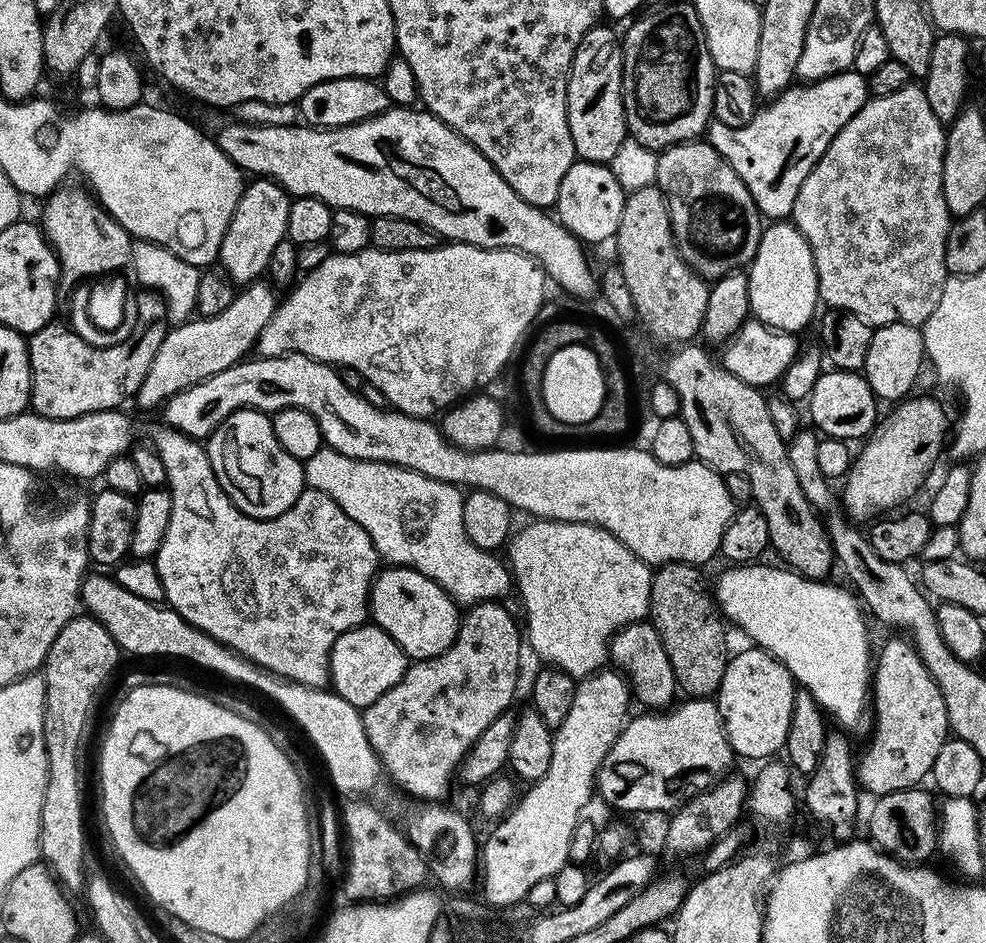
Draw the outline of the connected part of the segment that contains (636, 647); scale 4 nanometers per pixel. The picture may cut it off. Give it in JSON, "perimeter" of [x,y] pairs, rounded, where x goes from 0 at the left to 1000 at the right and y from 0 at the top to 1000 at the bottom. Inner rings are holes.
{"perimeter":[[[646,660],[627,667],[617,684],[617,694],[620,703],[626,704],[622,705],[636,721],[644,745],[646,742],[654,747],[652,750],[657,753],[673,753],[687,741],[686,720],[680,698],[675,698],[675,685],[671,685],[671,677],[667,677],[667,668],[663,668],[660,660]]]}

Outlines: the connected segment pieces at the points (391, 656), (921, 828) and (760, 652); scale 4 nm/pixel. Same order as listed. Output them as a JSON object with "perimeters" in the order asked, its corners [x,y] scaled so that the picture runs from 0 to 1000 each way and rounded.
{"perimeters":[[[[370,660],[364,666],[348,670],[343,681],[339,681],[333,707],[336,733],[368,753],[375,749],[375,744],[383,744],[383,740],[387,740],[396,727],[408,720],[415,703],[415,697],[410,695],[404,681],[391,672],[391,668],[379,660]]],[[[930,834],[928,836],[916,836],[898,844],[887,845],[883,849],[885,852],[884,858],[880,861],[879,890],[887,895],[889,899],[900,903],[902,908],[906,908],[908,912],[913,913],[914,916],[925,916],[926,913],[940,913],[937,911],[944,903],[948,905],[951,899],[951,853],[950,849],[945,849],[946,841],[942,840],[937,837],[937,834]]],[[[759,685],[756,691],[747,696],[745,692],[739,699],[736,715],[732,715],[730,733],[724,741],[730,749],[734,777],[747,803],[775,808],[794,794],[801,774],[801,757],[805,753],[808,729],[801,710],[773,687]]]]}

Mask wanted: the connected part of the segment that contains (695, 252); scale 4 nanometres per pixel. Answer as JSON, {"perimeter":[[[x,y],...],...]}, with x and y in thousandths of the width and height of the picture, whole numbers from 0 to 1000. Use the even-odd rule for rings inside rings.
{"perimeter":[[[713,147],[698,148],[694,153],[685,153],[672,158],[666,164],[667,180],[664,196],[677,215],[680,240],[686,253],[686,264],[698,281],[713,297],[725,299],[736,291],[762,281],[771,260],[773,230],[769,218],[765,218],[765,210],[761,210],[761,201],[744,185],[744,180]]]}

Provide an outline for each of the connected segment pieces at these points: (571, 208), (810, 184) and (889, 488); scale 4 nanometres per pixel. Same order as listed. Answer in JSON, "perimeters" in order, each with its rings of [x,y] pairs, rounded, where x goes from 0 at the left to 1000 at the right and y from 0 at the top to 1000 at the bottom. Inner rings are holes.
{"perimeters":[[[[585,169],[583,174],[574,180],[570,197],[566,197],[566,210],[562,217],[563,228],[569,238],[593,260],[609,259],[612,255],[620,256],[631,235],[631,218],[634,203],[627,197],[617,174],[600,174],[597,170]]],[[[922,91],[907,100],[884,102],[854,138],[842,151],[842,155],[834,163],[832,171],[822,180],[817,193],[813,193],[813,201],[809,201],[809,210],[805,210],[805,223],[801,233],[817,252],[824,266],[832,318],[840,327],[853,327],[856,331],[870,333],[880,344],[928,344],[936,346],[947,333],[947,324],[951,324],[951,316],[955,316],[957,300],[961,298],[959,286],[959,248],[967,235],[967,230],[959,223],[959,210],[955,210],[955,168],[957,166],[958,133],[943,117],[943,108],[939,104],[936,92]]],[[[928,420],[912,425],[906,432],[909,434],[889,449],[875,468],[876,476],[870,479],[860,497],[855,510],[854,539],[865,552],[883,552],[912,540],[909,539],[912,534],[919,533],[936,515],[953,478],[956,475],[958,478],[963,462],[963,445],[961,450],[956,431],[945,420]]]]}

